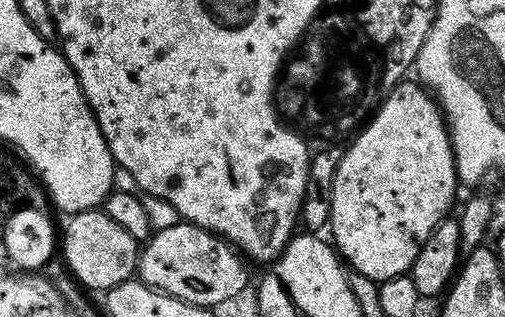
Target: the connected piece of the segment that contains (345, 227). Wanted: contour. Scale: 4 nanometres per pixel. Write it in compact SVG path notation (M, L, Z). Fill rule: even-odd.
M402 80L394 86L393 91L389 93L385 101L382 102L381 107L377 109L376 114L373 115L373 119L366 124L364 130L360 131L348 143L348 146L350 145L349 150L347 146L347 149L342 153L341 163L333 181L331 231L333 230L334 239L332 238L332 241L335 243L340 257L354 271L373 279L378 284L387 281L389 278L399 277L406 272L412 271L413 262L419 256L419 252L421 251L421 247L424 246L425 241L432 236L433 231L436 230L439 223L446 221L448 214L445 213L452 208L453 197L457 194L457 186L459 187L457 160L453 157L453 144L442 111L439 109L438 103L434 101L430 93L422 85L419 85L416 81L413 81L414 83L409 81Z

